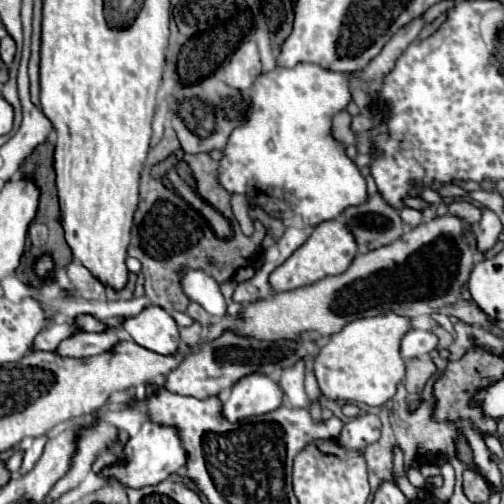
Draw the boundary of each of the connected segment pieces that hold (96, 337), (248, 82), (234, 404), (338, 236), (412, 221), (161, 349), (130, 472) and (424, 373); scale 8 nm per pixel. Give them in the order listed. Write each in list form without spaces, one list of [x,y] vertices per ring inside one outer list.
[[[107,326],[103,332],[75,332],[59,344],[57,354],[71,358],[87,358],[109,352],[117,344],[117,330],[113,326]]]
[[[245,40],[233,52],[229,64],[225,66],[225,82],[231,88],[247,90],[253,86],[259,74],[261,74],[261,62],[259,62],[257,44],[253,40]]]
[[[249,374],[233,388],[229,400],[223,404],[223,416],[229,422],[239,422],[251,416],[267,414],[283,404],[281,388],[263,374]]]
[[[339,220],[321,222],[319,226],[313,228],[313,234],[309,236],[309,240],[303,246],[299,246],[295,250],[295,254],[291,254],[291,258],[287,258],[287,262],[283,262],[279,268],[275,268],[271,272],[269,286],[275,294],[295,290],[301,286],[309,286],[309,284],[321,280],[325,276],[341,274],[343,270],[347,270],[347,266],[353,262],[355,254],[357,254],[355,238]]]
[[[403,208],[399,214],[401,214],[403,222],[409,224],[411,228],[415,228],[415,226],[421,224],[421,212],[417,212],[417,210],[413,210],[413,208]]]
[[[149,306],[139,316],[125,318],[123,328],[129,332],[133,342],[151,352],[173,356],[179,350],[181,338],[177,322],[159,306]]]
[[[145,422],[137,436],[133,436],[125,446],[125,464],[113,466],[103,470],[103,476],[117,478],[121,484],[131,488],[143,488],[143,486],[155,486],[175,474],[181,466],[185,466],[187,454],[183,450],[179,430],[175,426],[159,426],[155,422]]]
[[[409,360],[407,362],[407,376],[405,376],[405,388],[409,394],[419,394],[427,380],[437,372],[437,366],[431,360]]]

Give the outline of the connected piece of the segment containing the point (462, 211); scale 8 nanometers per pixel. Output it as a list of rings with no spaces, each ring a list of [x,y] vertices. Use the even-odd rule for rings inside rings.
[[[453,202],[449,206],[449,212],[455,214],[457,218],[463,218],[463,222],[471,222],[471,226],[475,226],[481,218],[481,212],[477,208],[473,208],[471,204],[467,204],[467,202]]]

